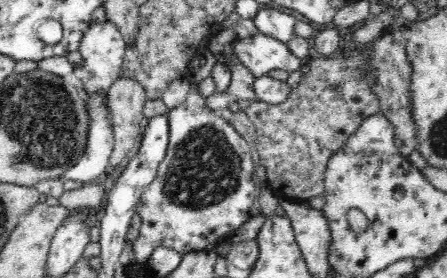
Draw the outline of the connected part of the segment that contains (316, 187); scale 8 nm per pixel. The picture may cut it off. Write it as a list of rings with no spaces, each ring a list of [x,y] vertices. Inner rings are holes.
[[[359,46],[349,53],[342,53],[337,59],[321,57],[312,61],[305,70],[304,80],[290,91],[288,98],[280,104],[267,102],[250,102],[243,105],[243,110],[255,124],[256,147],[259,164],[267,170],[268,188],[277,198],[291,201],[308,201],[310,198],[321,196],[325,192],[325,173],[330,158],[345,145],[349,135],[353,135],[359,125],[370,115],[377,114],[379,100],[371,90],[373,80],[361,80],[363,67],[369,60],[361,56],[363,47]]]

